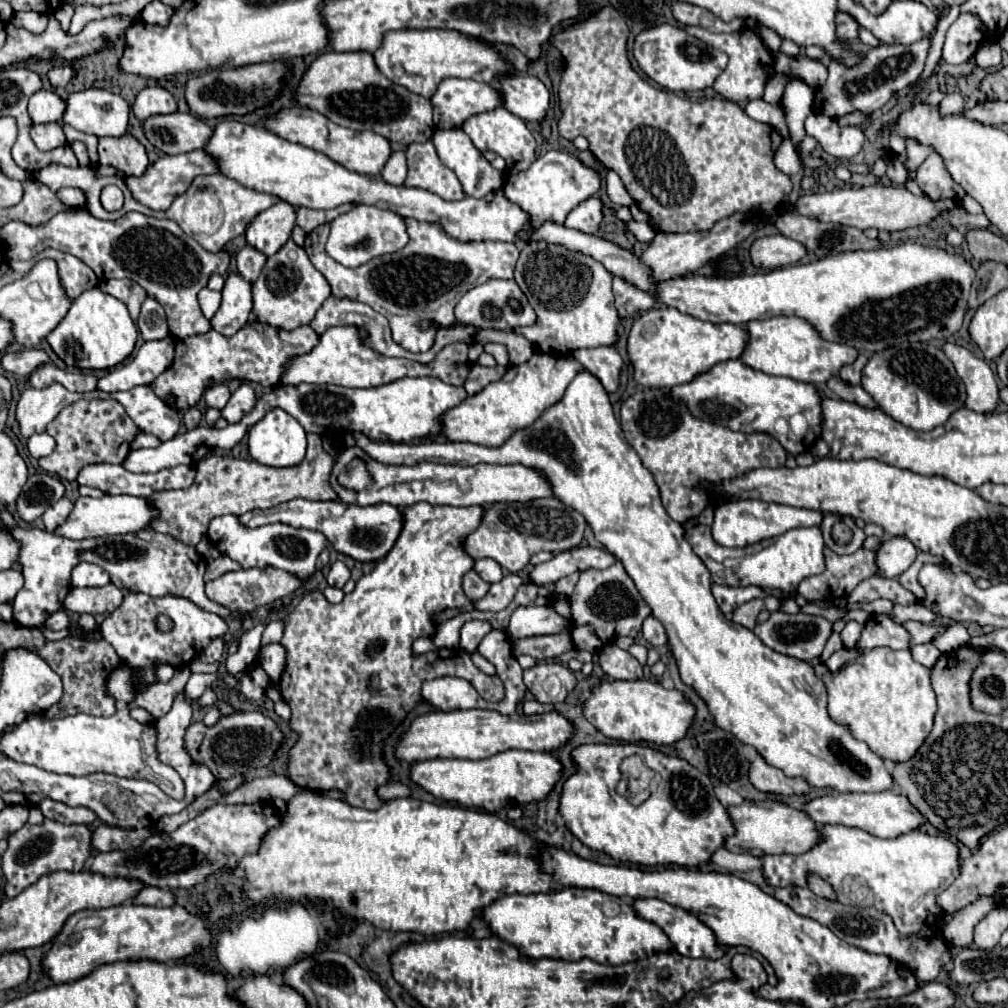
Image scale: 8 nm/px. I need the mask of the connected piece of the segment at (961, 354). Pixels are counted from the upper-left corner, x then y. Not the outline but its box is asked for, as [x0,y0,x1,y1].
[943,343,999,413]

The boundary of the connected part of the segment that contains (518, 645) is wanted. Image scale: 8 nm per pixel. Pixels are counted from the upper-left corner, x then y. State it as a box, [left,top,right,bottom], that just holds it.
[513,631,573,661]

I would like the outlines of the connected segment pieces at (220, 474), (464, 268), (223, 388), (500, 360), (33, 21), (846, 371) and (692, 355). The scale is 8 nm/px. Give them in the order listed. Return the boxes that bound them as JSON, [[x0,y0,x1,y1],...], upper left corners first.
[[151,433,335,545],[305,217,519,317],[203,385,231,409],[485,343,509,367],[11,11,49,33],[839,353,867,385],[627,307,747,389]]

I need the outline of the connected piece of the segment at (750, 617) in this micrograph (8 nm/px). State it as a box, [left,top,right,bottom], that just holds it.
[733,599,765,629]

